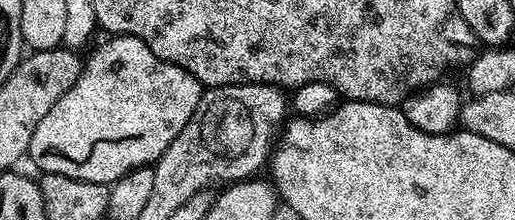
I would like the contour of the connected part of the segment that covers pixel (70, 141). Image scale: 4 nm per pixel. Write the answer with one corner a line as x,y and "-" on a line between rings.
113,34
108,39
109,41
106,44
99,45
90,54
89,60
87,56
75,86
71,86
71,90
67,90
67,94
63,94
63,98
59,98
59,102
55,102
55,106
51,106
51,110
47,110
43,122
39,122
39,126
35,126
35,134
31,134
31,146
27,156
30,161
33,159
35,167
41,168
42,173
63,174
67,178
79,178
83,182
95,182
96,184
112,186
116,180
123,178
128,172
134,172
137,168
147,168
156,164
158,158
167,150
167,146
171,146
171,142
175,142
179,130
183,130
183,126
187,126
187,122
191,122
191,114
195,114
195,110
199,106
203,86
191,74
187,74
187,70
183,70
171,62
163,62
163,58
151,54
151,50
145,43
134,36

